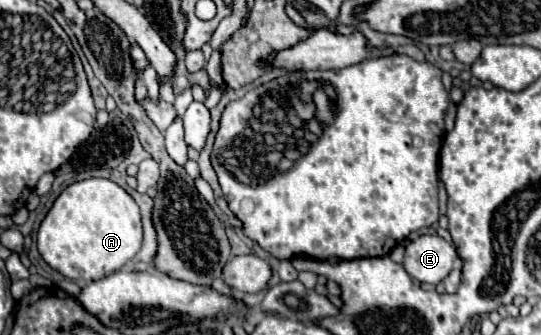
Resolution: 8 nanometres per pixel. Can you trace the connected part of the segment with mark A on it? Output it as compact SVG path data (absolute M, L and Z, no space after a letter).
M85 179L69 185L53 203L37 233L41 257L73 281L99 281L131 261L143 241L141 213L133 197L109 179Z

